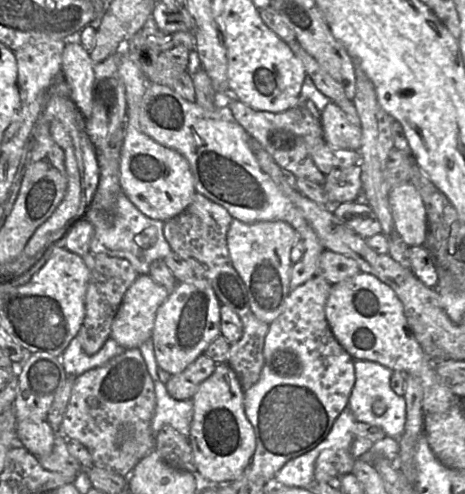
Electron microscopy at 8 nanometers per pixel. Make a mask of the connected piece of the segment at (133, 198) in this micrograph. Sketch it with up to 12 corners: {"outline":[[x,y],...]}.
{"outline":[[125,48],[121,191],[166,222],[196,194],[188,161],[140,130],[147,80]]}

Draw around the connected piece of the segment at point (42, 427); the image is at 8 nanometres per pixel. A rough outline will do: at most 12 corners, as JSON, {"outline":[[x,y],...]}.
{"outline":[[46,420],[17,423],[17,443],[36,457],[52,452]]}

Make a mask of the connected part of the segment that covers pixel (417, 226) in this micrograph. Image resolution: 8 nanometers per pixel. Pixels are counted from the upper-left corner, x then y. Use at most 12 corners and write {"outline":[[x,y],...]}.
{"outline":[[410,183],[388,193],[393,225],[407,246],[425,246],[421,195]]}

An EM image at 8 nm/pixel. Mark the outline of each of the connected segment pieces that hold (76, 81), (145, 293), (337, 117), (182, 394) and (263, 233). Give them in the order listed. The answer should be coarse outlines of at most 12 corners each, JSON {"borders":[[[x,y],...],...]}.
{"borders":[[[68,42],[61,74],[83,116],[91,113],[94,62]],[[149,274],[126,291],[111,337],[125,349],[151,340],[169,296]],[[340,107],[321,111],[322,137],[332,148],[359,150],[362,130]],[[200,355],[171,376],[167,392],[178,401],[192,399],[212,375],[212,359]],[[285,221],[227,232],[254,315],[271,324],[291,291],[298,232]]]}

